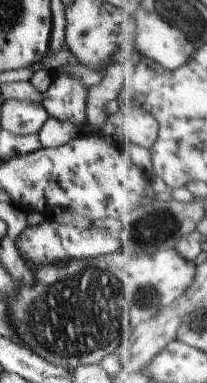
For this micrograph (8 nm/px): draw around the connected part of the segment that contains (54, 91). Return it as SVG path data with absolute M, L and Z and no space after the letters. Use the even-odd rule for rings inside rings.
M55 74L58 75L56 80L42 94L41 105L53 119L85 126L88 89L82 84L82 79Z

